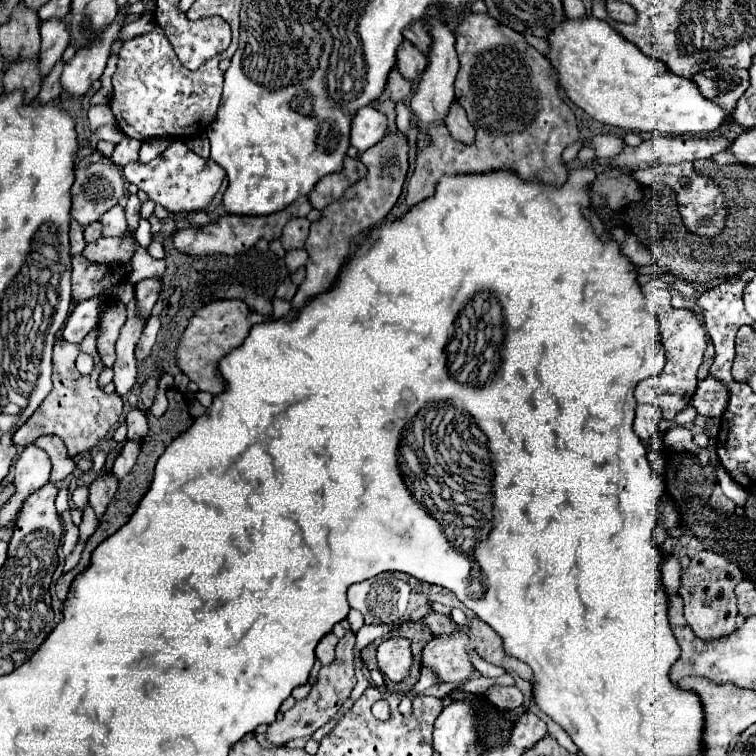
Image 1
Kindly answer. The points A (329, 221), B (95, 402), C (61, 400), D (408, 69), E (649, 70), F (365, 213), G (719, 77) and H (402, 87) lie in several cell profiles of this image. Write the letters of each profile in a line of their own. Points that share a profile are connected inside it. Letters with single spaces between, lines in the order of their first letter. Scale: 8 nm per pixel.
A F
B C
D
E
G
H

